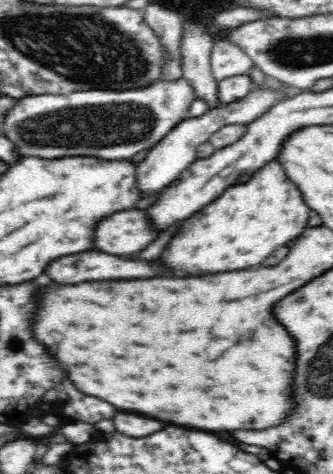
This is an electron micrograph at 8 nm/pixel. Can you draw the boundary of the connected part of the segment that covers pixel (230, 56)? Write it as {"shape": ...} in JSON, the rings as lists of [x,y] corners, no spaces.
{"shape":[[[217,40],[210,53],[211,69],[217,82],[236,77],[249,76],[254,61],[238,46]]]}

